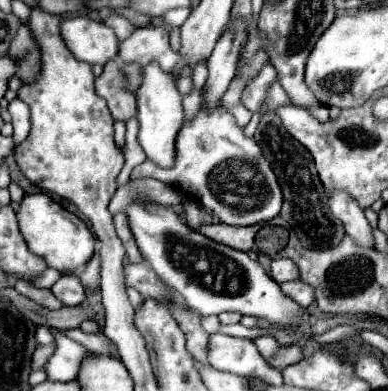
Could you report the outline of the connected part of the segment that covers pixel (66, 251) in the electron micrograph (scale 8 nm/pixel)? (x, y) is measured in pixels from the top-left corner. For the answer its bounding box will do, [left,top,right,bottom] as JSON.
[17,193,95,273]

